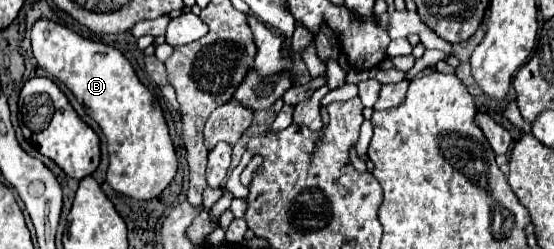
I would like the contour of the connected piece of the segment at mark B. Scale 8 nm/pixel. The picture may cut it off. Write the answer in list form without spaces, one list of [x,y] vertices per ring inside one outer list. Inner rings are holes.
[[[39,19],[33,25],[31,31],[31,45],[33,55],[41,69],[45,69],[51,77],[65,83],[69,91],[75,95],[75,99],[85,107],[85,113],[97,121],[101,131],[107,137],[107,151],[109,151],[109,169],[107,169],[107,183],[121,195],[127,195],[131,199],[149,201],[163,193],[163,189],[173,181],[177,173],[177,153],[169,135],[169,127],[163,119],[161,105],[151,95],[147,87],[137,79],[131,63],[113,47],[95,43],[89,39],[83,39],[75,31],[57,25],[47,19]]]

